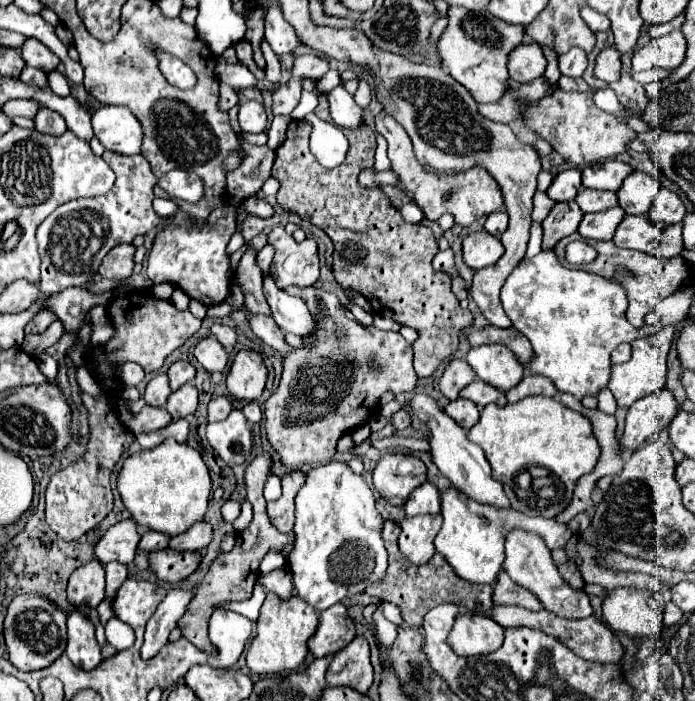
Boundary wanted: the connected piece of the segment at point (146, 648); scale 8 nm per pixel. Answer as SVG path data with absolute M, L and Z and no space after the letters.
M179 588L171 590L165 596L165 600L159 604L155 614L147 622L145 642L141 648L143 660L151 660L167 644L169 632L177 626L177 620L179 616L183 616L187 604L191 602L191 596L193 596L193 590L179 590Z

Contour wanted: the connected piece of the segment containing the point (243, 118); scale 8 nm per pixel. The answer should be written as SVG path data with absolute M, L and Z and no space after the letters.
M249 100L249 102L241 104L239 124L241 124L243 132L249 132L249 134L263 132L265 126L267 126L267 116L265 116L263 104L255 102L255 100Z

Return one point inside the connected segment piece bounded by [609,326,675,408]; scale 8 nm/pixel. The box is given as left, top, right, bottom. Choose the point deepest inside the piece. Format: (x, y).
(646, 370)

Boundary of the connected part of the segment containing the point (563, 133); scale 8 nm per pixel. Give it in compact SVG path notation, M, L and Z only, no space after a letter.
M555 90L537 104L531 104L523 120L539 138L551 142L553 150L557 150L567 162L573 162L575 166L579 166L581 162L601 160L627 152L629 142L637 138L637 134L623 120L593 104L593 90L587 92Z

